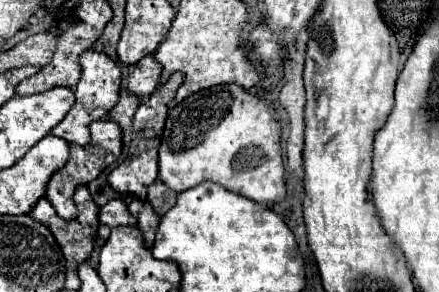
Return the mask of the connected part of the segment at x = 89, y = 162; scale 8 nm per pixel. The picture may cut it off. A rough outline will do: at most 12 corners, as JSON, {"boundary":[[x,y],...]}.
{"boundary":[[89,125],[91,141],[69,145],[69,159],[47,183],[59,217],[77,217],[73,193],[121,155],[121,127]]}

